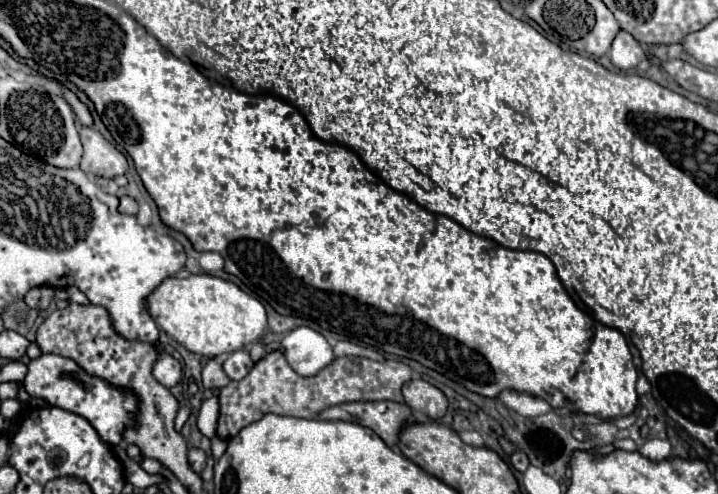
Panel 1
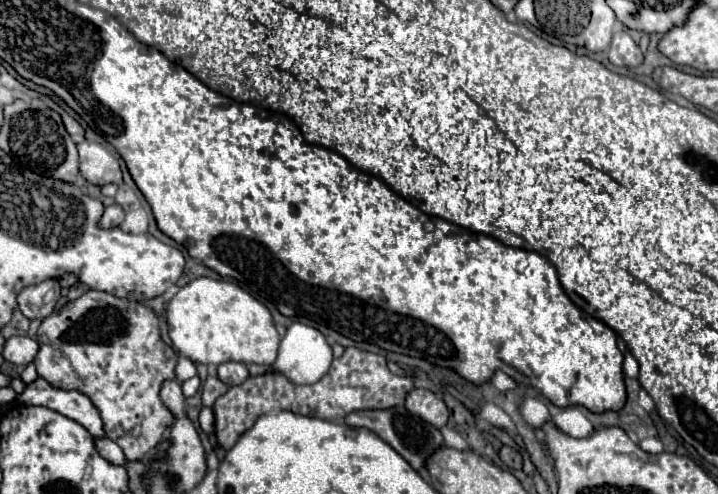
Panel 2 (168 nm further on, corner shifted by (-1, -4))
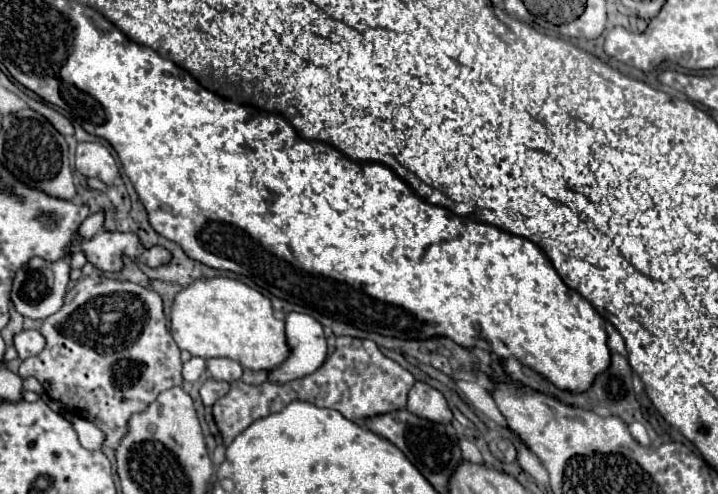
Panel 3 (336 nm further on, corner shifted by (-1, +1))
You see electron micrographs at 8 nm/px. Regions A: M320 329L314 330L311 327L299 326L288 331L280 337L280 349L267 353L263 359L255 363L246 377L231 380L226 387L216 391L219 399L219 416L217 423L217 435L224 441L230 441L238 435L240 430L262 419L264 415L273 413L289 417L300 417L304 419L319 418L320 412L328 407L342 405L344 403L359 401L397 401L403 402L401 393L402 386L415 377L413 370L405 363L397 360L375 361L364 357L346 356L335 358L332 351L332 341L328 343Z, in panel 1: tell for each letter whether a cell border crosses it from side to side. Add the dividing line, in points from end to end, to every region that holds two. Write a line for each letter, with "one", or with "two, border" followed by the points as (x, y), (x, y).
A: two, border (279, 349), (289, 365), (301, 376), (315, 374), (335, 358)

